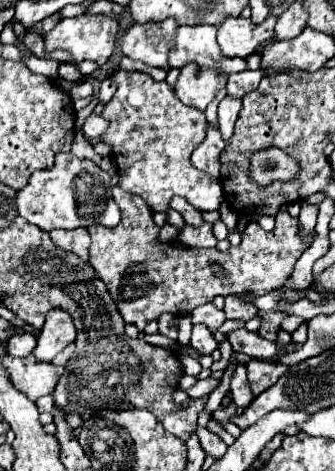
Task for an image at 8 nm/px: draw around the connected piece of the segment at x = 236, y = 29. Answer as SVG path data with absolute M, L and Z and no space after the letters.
M236 16L236 18L226 18L218 26L218 44L224 56L240 56L246 58L256 52L258 44L264 40L272 38L274 34L274 24L276 18L270 16L262 24L252 24L250 20Z

